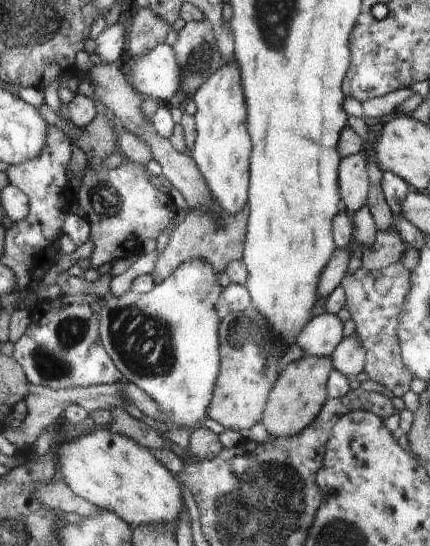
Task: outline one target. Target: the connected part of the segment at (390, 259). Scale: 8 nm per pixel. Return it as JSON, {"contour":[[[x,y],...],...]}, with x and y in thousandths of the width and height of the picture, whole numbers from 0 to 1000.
{"contour":[[[912,414],[900,423],[879,423],[863,452],[842,460],[840,487],[858,496],[877,496],[935,478],[944,462],[944,443]]]}

